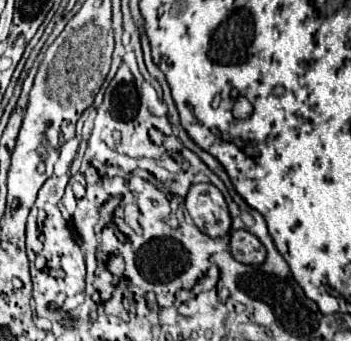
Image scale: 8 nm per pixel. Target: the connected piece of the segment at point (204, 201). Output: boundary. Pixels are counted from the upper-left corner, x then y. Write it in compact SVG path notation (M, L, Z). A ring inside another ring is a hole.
M192 184L184 198L184 206L204 234L220 238L230 232L232 218L222 192L214 184Z

